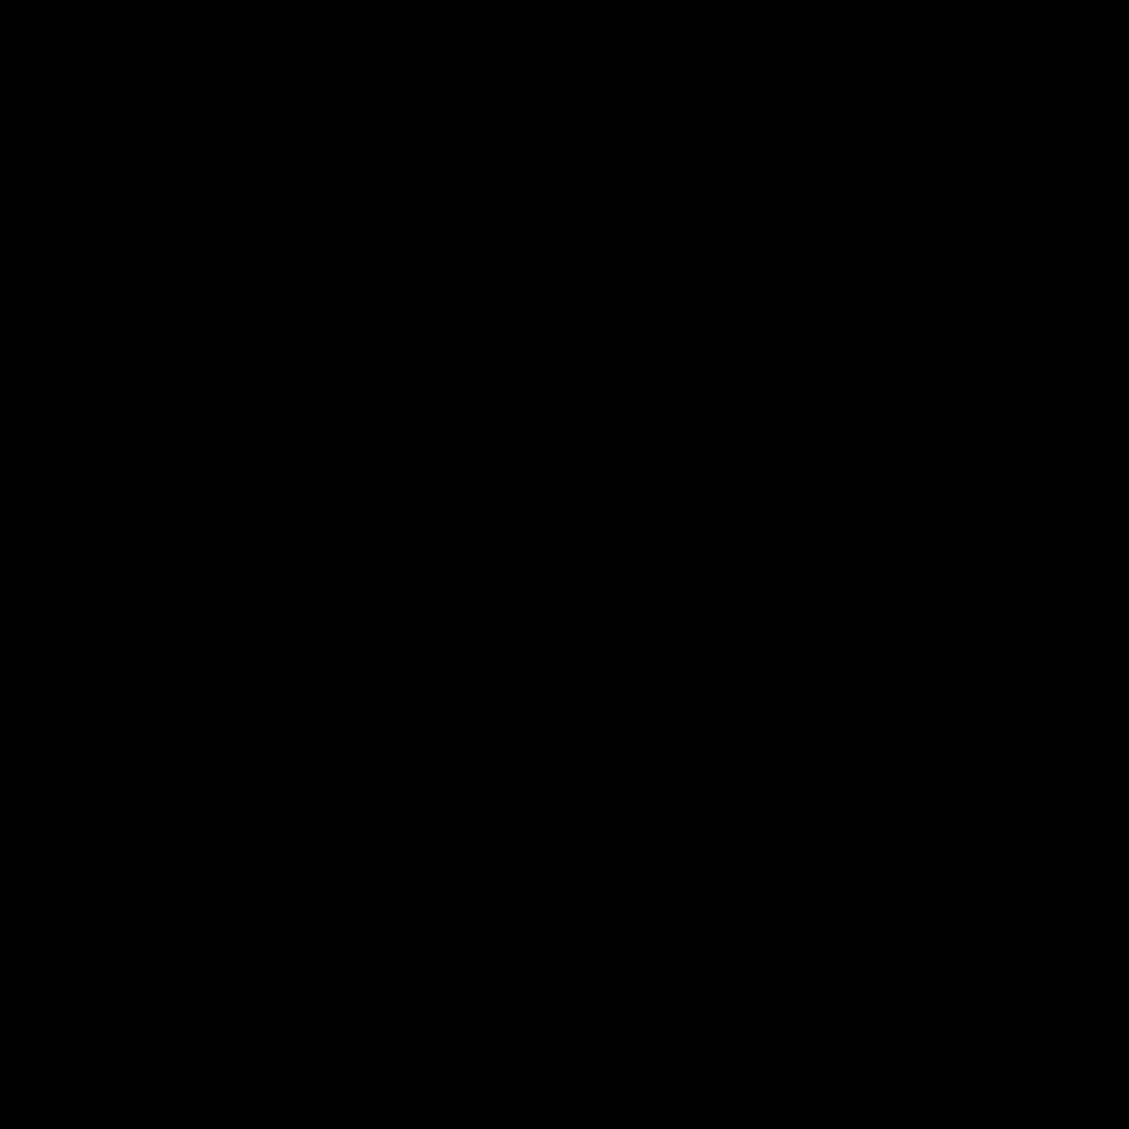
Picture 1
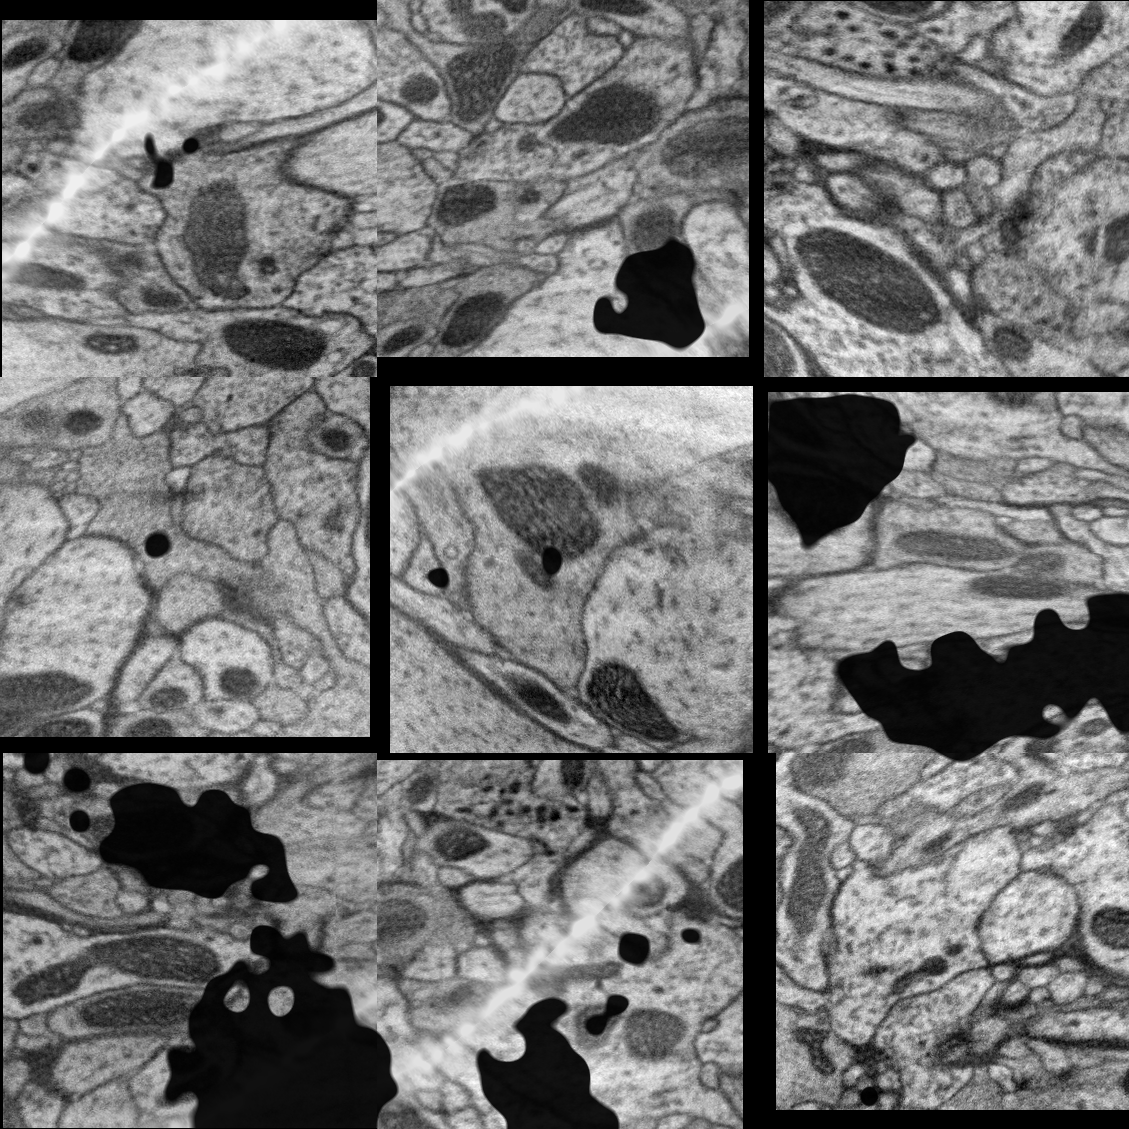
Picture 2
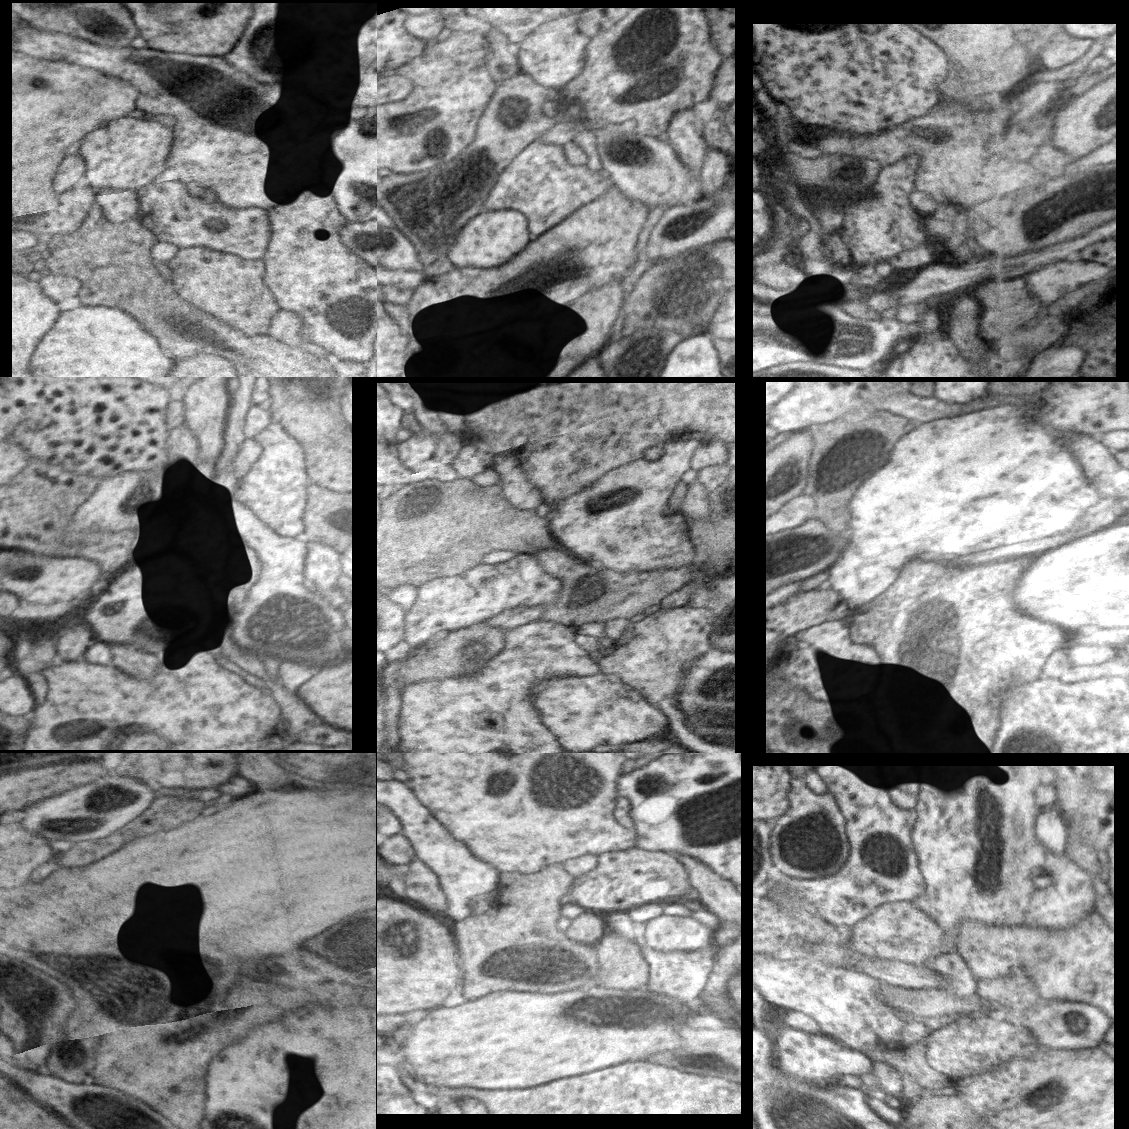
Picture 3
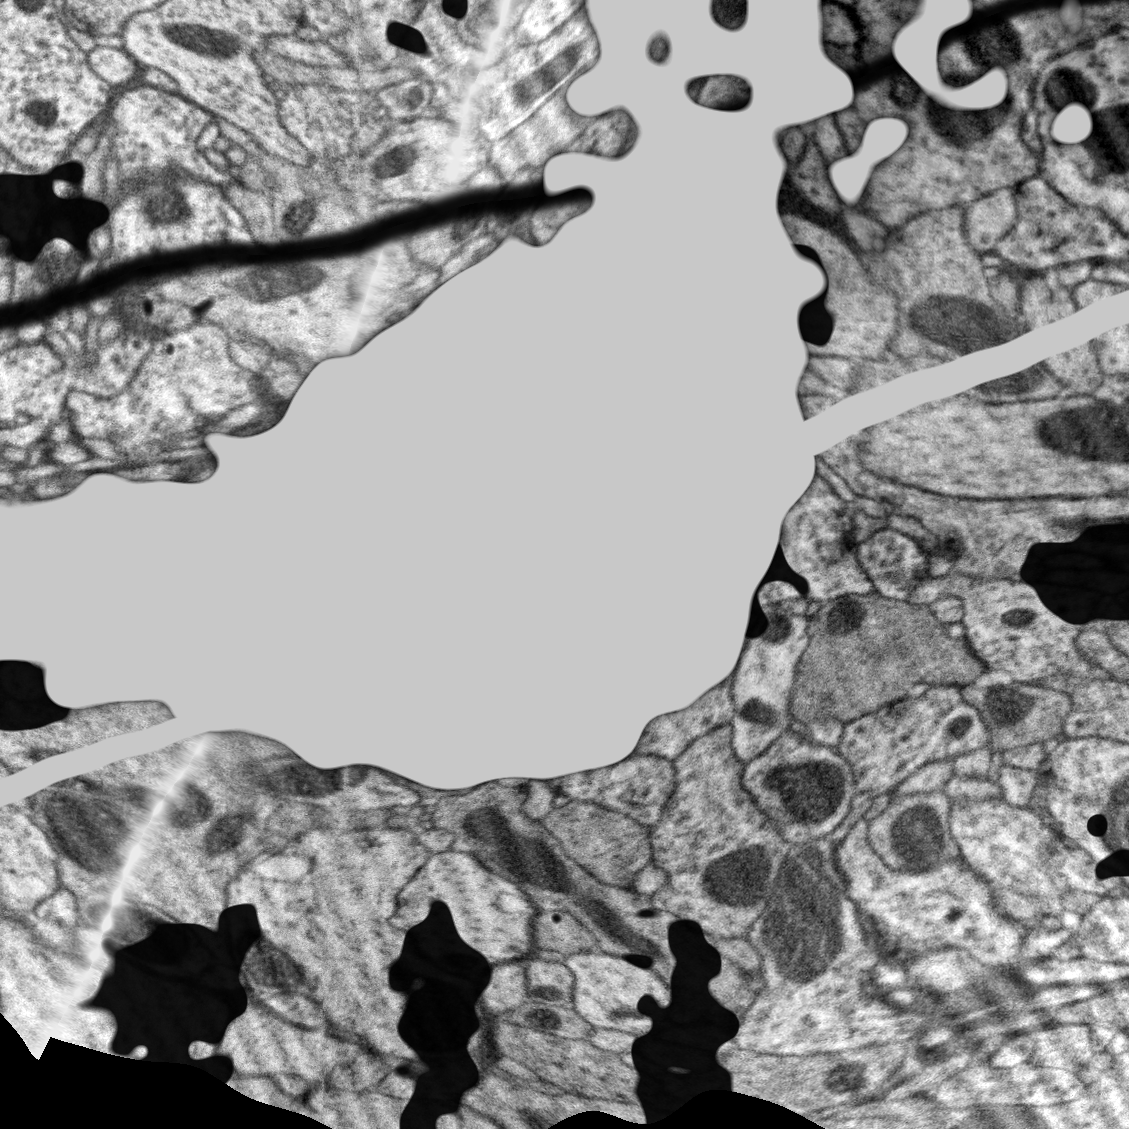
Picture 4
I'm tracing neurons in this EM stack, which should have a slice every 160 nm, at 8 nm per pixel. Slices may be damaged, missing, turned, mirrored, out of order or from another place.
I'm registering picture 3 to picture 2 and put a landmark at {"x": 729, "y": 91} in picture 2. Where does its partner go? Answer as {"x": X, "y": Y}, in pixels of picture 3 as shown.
{"x": 693, "y": 225}

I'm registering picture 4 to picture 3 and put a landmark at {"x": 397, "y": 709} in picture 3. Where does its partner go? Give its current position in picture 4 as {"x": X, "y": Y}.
{"x": 851, "y": 897}

